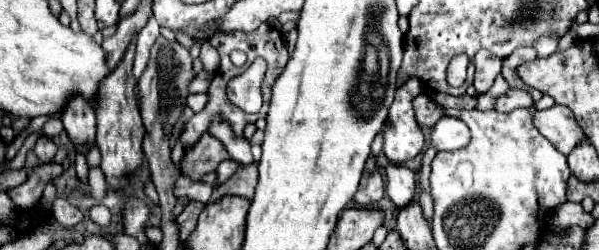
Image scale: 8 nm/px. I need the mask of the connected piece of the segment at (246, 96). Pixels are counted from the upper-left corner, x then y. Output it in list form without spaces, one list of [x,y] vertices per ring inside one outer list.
[[[257,57],[244,74],[233,77],[227,85],[227,95],[233,105],[247,113],[257,113],[261,109],[263,98],[261,84],[266,72],[266,62],[263,57]]]

